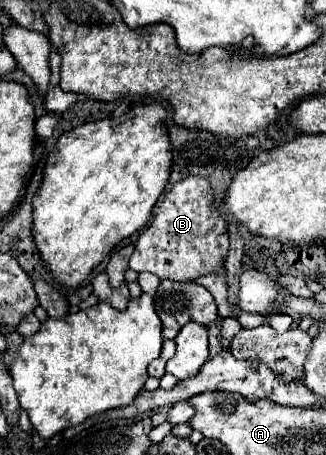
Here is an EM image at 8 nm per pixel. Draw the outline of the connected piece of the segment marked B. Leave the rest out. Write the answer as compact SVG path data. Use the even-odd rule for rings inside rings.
M188 176L176 182L158 206L152 222L140 232L130 268L136 272L152 272L168 280L196 280L218 266L224 268L228 254L228 228L224 216L212 206L214 192L206 178Z

